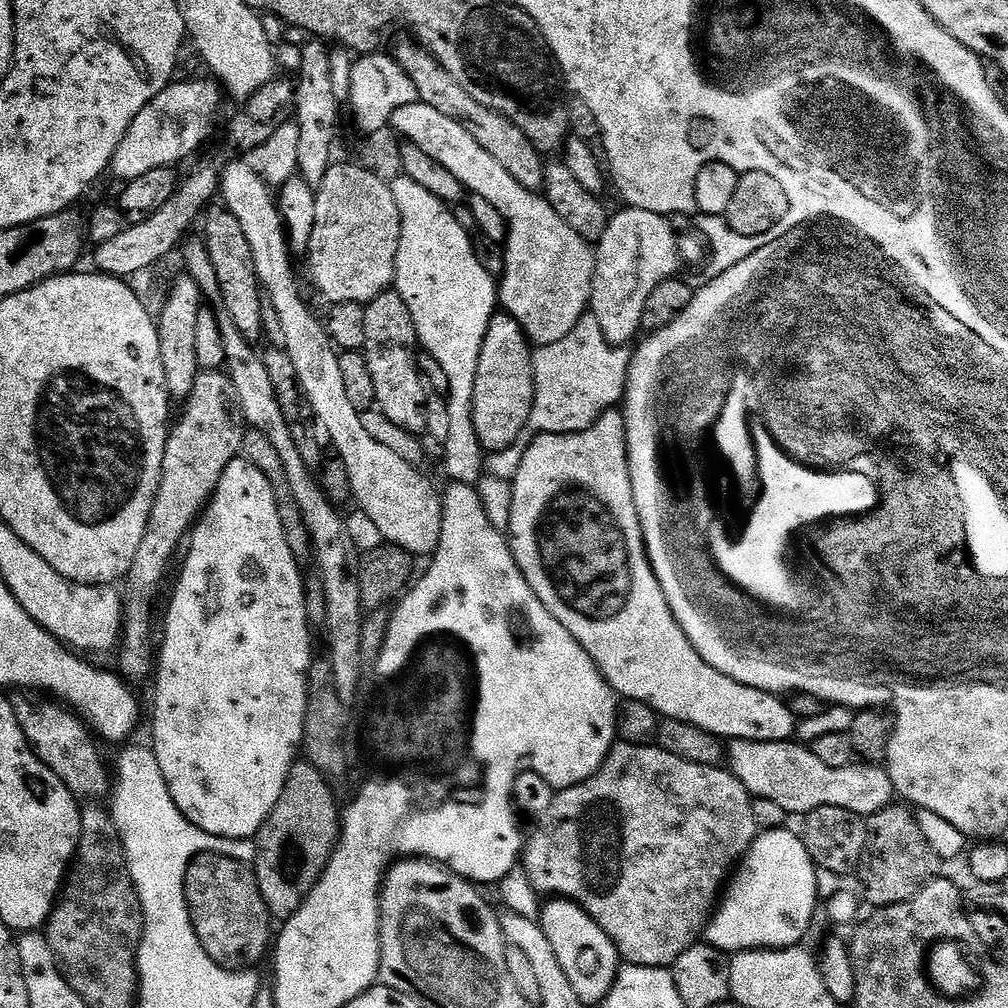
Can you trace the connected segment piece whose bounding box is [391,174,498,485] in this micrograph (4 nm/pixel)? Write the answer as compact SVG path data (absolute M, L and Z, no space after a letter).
M397 176L397 180L391 181L400 215L394 291L406 302L410 318L414 318L419 347L438 358L450 382L446 397L450 434L442 442L447 479L475 485L485 471L486 453L474 430L474 378L478 374L478 358L486 330L498 312L498 284L484 264L478 262L473 237L458 224L451 207L408 176Z

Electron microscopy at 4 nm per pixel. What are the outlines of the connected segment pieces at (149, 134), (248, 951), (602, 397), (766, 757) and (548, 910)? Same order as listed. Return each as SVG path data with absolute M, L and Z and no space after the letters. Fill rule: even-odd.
M207 79L173 82L147 104L142 114L130 122L130 130L112 159L111 175L116 175L120 182L127 182L150 174L150 170L180 166L187 156L194 155L208 136L208 127L220 108L222 97L221 85L215 79Z
M212 852L206 853L205 856L193 855L184 872L184 903L188 919L194 926L202 950L206 950L208 957L221 968L240 970L245 966L252 966L255 960L263 958L267 948L269 951L268 907L264 905L264 899L256 885L255 875L249 869L247 872L238 861L231 860L228 856L215 856Z
M590 314L583 316L566 338L539 345L532 353L536 393L527 431L566 434L589 428L603 412L615 409L623 401L631 361L632 352L609 342L602 334L602 326L598 326L598 318Z
M734 740L727 745L726 764L755 799L770 798L790 814L807 814L818 806L842 806L867 818L887 808L896 796L887 767L872 762L854 762L845 768L825 766L814 758L811 747L800 742Z
M549 899L541 907L538 923L546 938L550 938L558 963L562 965L570 986L574 986L574 994L582 998L585 1006L599 1005L614 986L616 973L622 967L620 951L614 942L604 933L602 926L598 926L598 922L594 922L594 918L590 918L590 914L573 900Z

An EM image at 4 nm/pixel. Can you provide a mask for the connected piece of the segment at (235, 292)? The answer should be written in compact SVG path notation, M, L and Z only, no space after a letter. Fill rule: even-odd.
M223 206L209 207L203 224L202 236L208 245L210 262L214 262L214 274L218 274L219 303L224 304L223 311L232 319L234 326L238 326L238 330L247 340L259 341L264 330L262 289L260 279L254 270L254 254L250 254L250 241L246 238L238 218L234 218L234 214L230 214Z

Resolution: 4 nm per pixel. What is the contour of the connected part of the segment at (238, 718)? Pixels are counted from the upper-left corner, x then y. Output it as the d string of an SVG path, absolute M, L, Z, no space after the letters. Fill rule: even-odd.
M237 458L230 462L230 466L226 466L226 470L222 474L222 478L216 487L216 493L208 501L202 515L197 519L194 527L190 532L190 543L187 545L188 557L184 560L184 569L180 572L180 581L176 584L176 589L172 592L172 601L168 604L168 617L164 620L164 645L159 645L158 648L158 663L154 668L154 681L156 680L156 705L152 708L152 741L150 747L152 753L156 755L158 762L158 770L162 772L162 778L168 787L168 793L172 801L176 803L176 809L188 819L189 825L193 829L201 828L204 832L209 832L212 836L225 836L228 840L244 840L255 837L259 832L260 827L266 822L266 818L274 810L274 806L278 802L278 798L282 794L282 790L286 786L286 778L290 774L292 765L297 763L298 753L301 751L303 742L303 720L306 718L307 706L307 690L308 690L308 672L309 668L314 663L312 656L312 637L306 618L306 602L304 601L304 583L305 577L300 576L301 565L294 558L294 554L290 554L290 546L286 546L286 534L282 534L282 521L278 519L278 506L274 498L274 490L270 486L270 482L266 478L266 474L262 474L262 470L258 470L258 466L251 464L249 460ZM239 572L252 572L248 576L248 580L243 580L239 576Z

